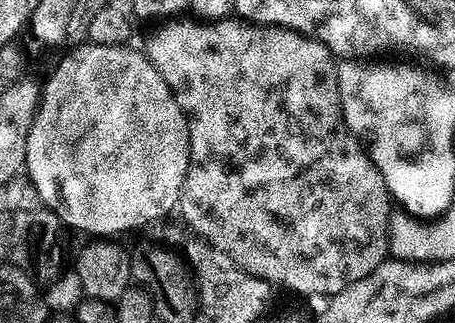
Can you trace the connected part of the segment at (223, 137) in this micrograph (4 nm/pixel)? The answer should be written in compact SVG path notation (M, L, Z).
M184 19L169 20L167 24L164 25L168 26L153 39L149 49L146 49L146 56L154 63L154 67L162 75L162 79L166 79L166 83L178 103L178 107L182 107L182 111L188 120L190 159L188 160L186 179L182 183L180 203L178 206L178 213L184 216L185 222L183 221L183 224L187 226L193 234L203 237L205 241L208 241L218 251L225 253L242 271L246 271L250 275L254 275L263 281L269 281L273 287L280 288L281 285L282 288L289 289L292 293L301 293L304 297L321 297L321 299L327 299L334 296L338 291L350 287L350 283L358 283L358 279L364 278L365 275L370 275L370 271L374 271L374 267L378 267L389 256L388 224L394 212L394 202L392 196L388 194L386 179L382 179L378 167L368 158L368 151L364 148L360 138L354 136L353 133L349 131L347 125L342 123L344 112L340 106L340 88L338 87L338 75L336 74L337 58L332 56L330 50L328 50L322 42L315 41L312 37L306 37L303 33L295 33L293 29L279 29L276 25L253 25L239 19L225 19L215 23L197 23L192 19L187 19L188 21L182 20Z

